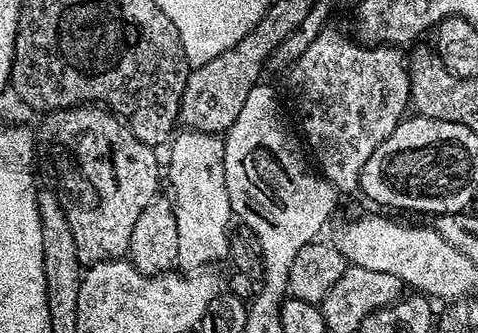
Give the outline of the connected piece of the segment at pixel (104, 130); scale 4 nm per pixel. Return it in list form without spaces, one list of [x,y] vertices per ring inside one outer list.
[[[76,105],[73,107],[61,107],[61,108],[54,110],[54,111],[46,112],[46,114],[44,114],[42,116],[42,119],[43,119],[43,124],[40,125],[40,127],[39,127],[40,132],[38,131],[38,134],[41,136],[41,139],[42,139],[41,134],[43,134],[43,139],[45,142],[47,142],[47,151],[49,154],[52,155],[53,158],[55,158],[55,171],[57,174],[59,174],[59,176],[56,177],[55,184],[53,184],[53,187],[54,187],[54,190],[58,194],[59,204],[61,205],[61,209],[65,213],[65,221],[69,221],[69,233],[73,233],[73,245],[77,249],[77,257],[79,258],[80,264],[90,265],[93,263],[105,263],[109,259],[122,259],[122,258],[124,258],[124,256],[126,256],[128,254],[127,251],[129,249],[130,238],[131,238],[132,232],[133,232],[133,225],[136,224],[137,217],[140,217],[141,211],[143,209],[145,209],[145,207],[147,205],[154,202],[154,200],[160,194],[159,179],[160,179],[160,183],[161,183],[161,159],[160,159],[160,163],[159,163],[158,157],[155,156],[154,153],[151,152],[150,149],[147,148],[146,145],[142,143],[142,141],[144,142],[144,140],[142,138],[140,138],[140,136],[138,134],[136,134],[136,132],[130,131],[130,129],[128,129],[126,123],[124,123],[123,120],[119,118],[119,116],[111,114],[111,112],[108,111],[107,108],[102,105]]]

